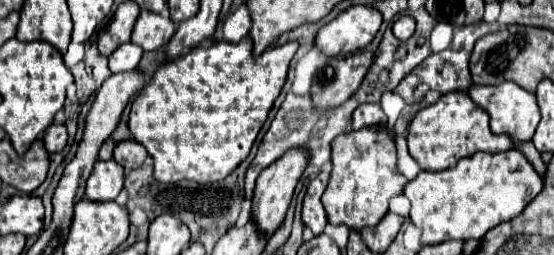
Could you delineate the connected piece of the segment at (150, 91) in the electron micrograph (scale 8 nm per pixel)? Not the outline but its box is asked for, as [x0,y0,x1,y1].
[128,37,298,183]

